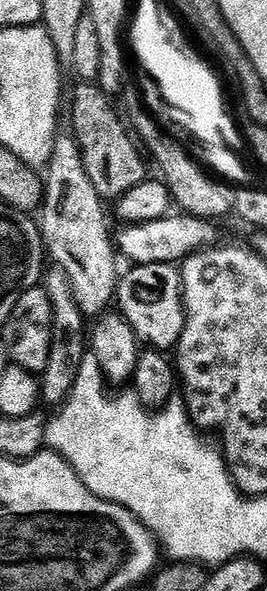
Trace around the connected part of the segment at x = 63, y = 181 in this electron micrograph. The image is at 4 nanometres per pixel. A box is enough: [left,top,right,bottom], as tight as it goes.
[40,129,120,318]

